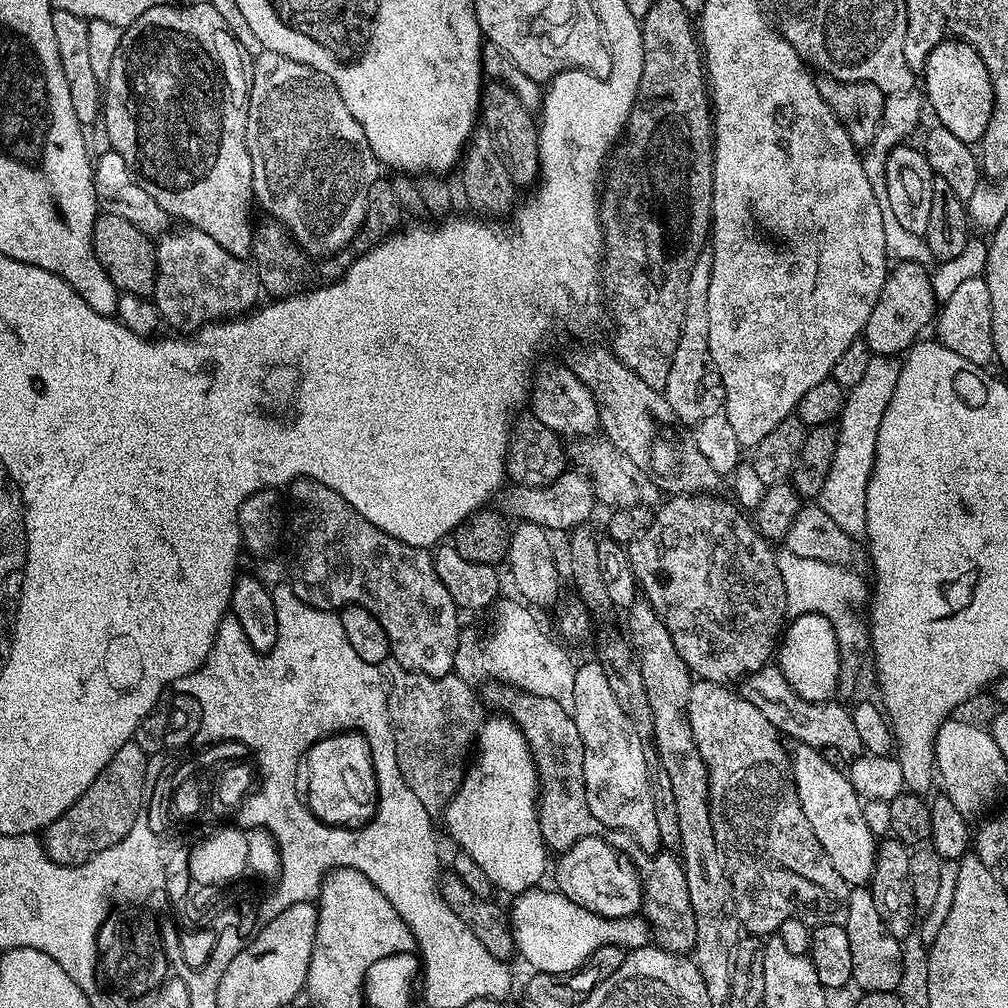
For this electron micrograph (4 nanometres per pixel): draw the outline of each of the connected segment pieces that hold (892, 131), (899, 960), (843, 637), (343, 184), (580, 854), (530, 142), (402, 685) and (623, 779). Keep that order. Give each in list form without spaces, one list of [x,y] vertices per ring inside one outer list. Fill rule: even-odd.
[[[911,92],[906,95],[895,95],[885,99],[883,118],[879,122],[879,132],[875,135],[875,140],[869,144],[862,156],[863,169],[866,171],[866,178],[869,179],[870,188],[874,193],[874,198],[878,201],[878,208],[882,211],[882,230],[885,231],[886,252],[891,261],[899,263],[913,263],[921,266],[928,266],[933,263],[934,257],[927,241],[923,237],[911,234],[903,229],[891,209],[889,191],[886,187],[885,166],[888,155],[899,147],[916,128],[920,114],[924,111],[924,102],[921,95]]]
[[[856,886],[849,891],[843,926],[850,938],[850,958],[854,958],[852,978],[855,987],[864,992],[896,992],[904,976],[904,952],[898,937],[886,930],[882,914],[878,914],[878,906],[874,906],[871,887]]]
[[[802,559],[798,566],[786,566],[782,574],[783,586],[786,587],[787,615],[792,618],[806,614],[826,617],[835,630],[840,660],[852,660],[852,676],[848,676],[848,672],[844,672],[844,666],[839,664],[838,688],[844,685],[844,680],[859,683],[864,664],[863,656],[867,655],[870,644],[869,637],[862,634],[851,614],[854,578],[848,571],[850,570],[839,564],[824,563],[818,559]],[[836,608],[840,608],[840,612],[836,612]]]
[[[263,51],[255,57],[253,66],[250,68],[250,87],[248,90],[248,125],[246,126],[246,142],[250,150],[250,162],[252,163],[252,194],[255,203],[277,225],[282,226],[283,231],[295,241],[301,252],[312,256],[332,256],[335,252],[340,252],[352,239],[355,238],[356,232],[361,231],[364,223],[364,215],[367,210],[367,195],[370,193],[370,186],[382,176],[382,165],[377,160],[374,150],[370,150],[370,142],[366,142],[366,134],[362,126],[346,110],[346,102],[338,94],[335,86],[327,80],[322,74],[318,74],[310,66],[302,62],[294,62],[277,52]]]
[[[574,840],[560,856],[556,864],[556,884],[559,893],[570,902],[592,911],[606,919],[626,919],[641,911],[644,889],[640,883],[640,874],[635,870],[624,872],[625,861],[616,860],[616,852],[608,848],[604,840]]]
[[[503,82],[485,83],[482,89],[482,124],[494,138],[498,154],[518,186],[535,185],[540,174],[540,134],[538,120],[514,94],[514,90]]]
[[[391,658],[384,661],[382,671],[386,677],[388,717],[392,719],[392,737],[396,739],[396,757],[400,772],[404,776],[404,781],[410,786],[410,790],[414,790],[418,802],[422,802],[422,806],[428,811],[428,815],[432,818],[439,817],[454,798],[460,783],[464,781],[466,765],[477,743],[478,725],[482,720],[480,700],[476,697],[475,690],[464,681],[467,679],[460,674],[446,676],[418,674],[406,670]]]
[[[599,662],[593,664],[581,663],[576,670],[574,680],[574,706],[571,711],[576,725],[578,734],[582,734],[582,746],[584,747],[584,781],[586,782],[586,802],[590,806],[590,814],[595,823],[605,824],[608,828],[617,828],[620,832],[625,832],[631,843],[637,844],[645,852],[652,854],[661,847],[660,835],[658,834],[658,822],[654,818],[654,798],[650,798],[650,778],[646,774],[646,754],[642,754],[642,742],[638,742],[638,734],[634,730],[634,725],[626,718],[622,706],[618,706],[618,698],[614,698],[614,690],[610,690],[610,678],[606,678],[606,668]]]

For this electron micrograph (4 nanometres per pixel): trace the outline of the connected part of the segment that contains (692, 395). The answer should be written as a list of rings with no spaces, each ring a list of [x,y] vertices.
[[[705,250],[701,252],[698,262],[694,264],[694,270],[690,272],[686,294],[686,318],[682,322],[682,338],[678,338],[678,350],[674,350],[674,358],[670,362],[670,374],[666,378],[666,386],[662,389],[674,410],[677,421],[684,426],[700,424],[709,412],[719,409],[724,402],[724,387],[720,381],[720,371],[716,369],[716,363],[710,354],[708,291],[711,270],[712,253]]]

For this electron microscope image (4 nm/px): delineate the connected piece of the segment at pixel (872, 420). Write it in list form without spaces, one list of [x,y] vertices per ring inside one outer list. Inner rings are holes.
[[[873,355],[866,366],[866,374],[862,374],[862,382],[858,382],[847,393],[844,411],[840,414],[836,434],[836,449],[830,462],[830,474],[826,474],[826,482],[818,497],[818,507],[826,510],[834,522],[842,528],[847,536],[863,537],[866,533],[866,486],[870,482],[870,474],[874,470],[874,458],[878,446],[878,426],[882,426],[882,414],[886,414],[886,406],[890,406],[890,398],[894,398],[894,386],[898,382],[901,361],[890,356]]]

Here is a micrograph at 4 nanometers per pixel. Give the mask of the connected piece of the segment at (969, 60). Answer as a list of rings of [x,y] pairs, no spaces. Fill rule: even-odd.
[[[943,40],[934,46],[934,50],[930,50],[922,75],[922,92],[927,107],[932,107],[932,112],[936,115],[935,123],[950,130],[950,134],[962,138],[962,142],[975,145],[981,139],[982,129],[988,120],[992,91],[988,71],[979,54],[960,40]]]

